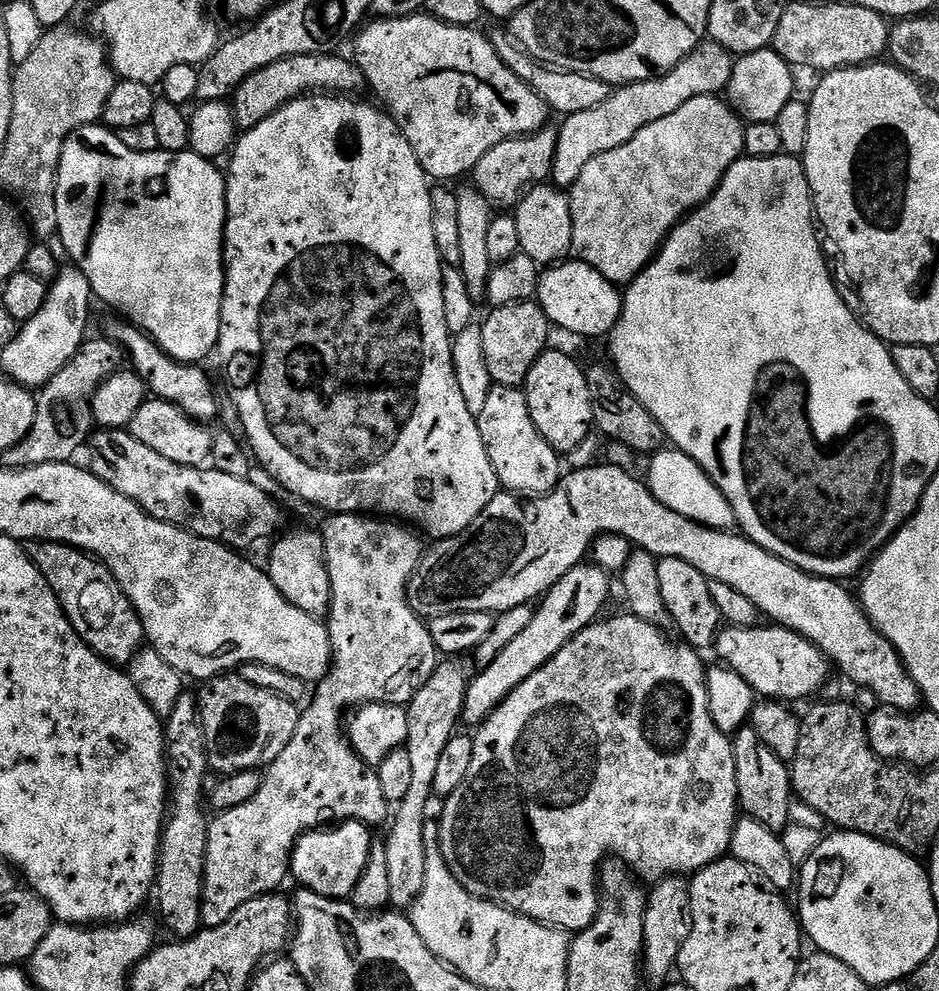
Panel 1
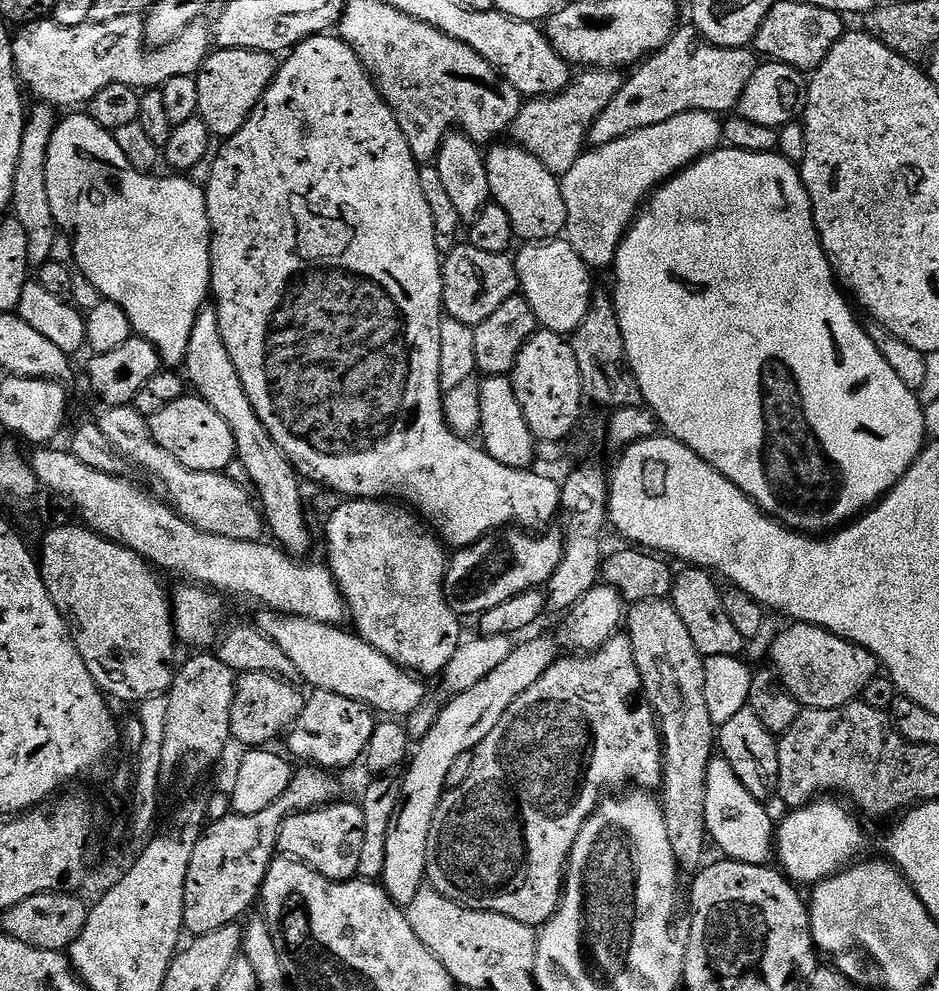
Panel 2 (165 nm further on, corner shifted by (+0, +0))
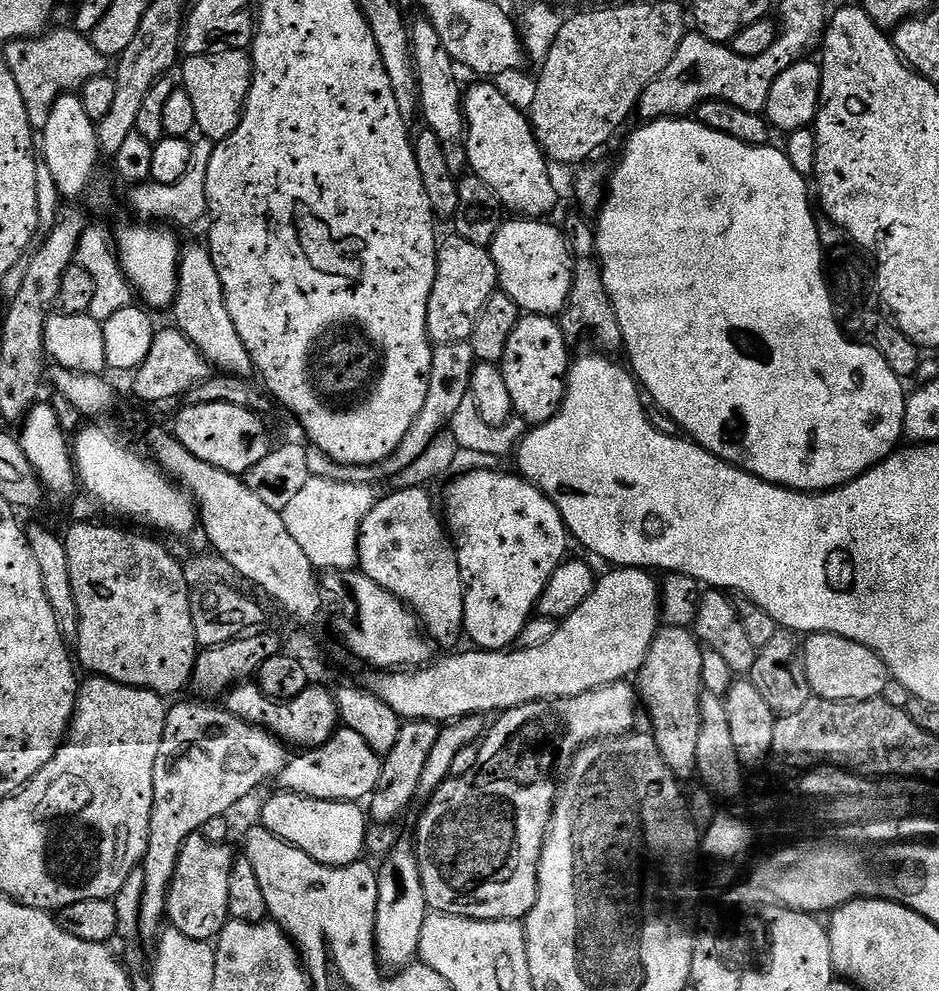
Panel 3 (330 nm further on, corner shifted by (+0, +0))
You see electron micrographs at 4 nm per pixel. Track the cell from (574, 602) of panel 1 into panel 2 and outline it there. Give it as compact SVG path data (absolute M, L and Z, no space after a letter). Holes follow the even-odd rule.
M548 636L528 640L525 644L517 643L506 662L486 674L478 686L470 686L470 690L451 697L447 701L449 704L445 703L441 707L434 726L430 726L427 734L415 745L402 772L398 810L394 810L394 818L390 818L390 831L386 833L386 870L382 887L388 891L395 904L407 906L414 902L414 894L425 887L428 875L426 846L430 842L430 826L444 797L446 778L454 766L454 758L475 752L486 734L490 734L490 730L502 722L502 714L506 714L514 701L526 694L526 690L530 690L530 686L534 686L542 674L546 674L556 659L556 644Z

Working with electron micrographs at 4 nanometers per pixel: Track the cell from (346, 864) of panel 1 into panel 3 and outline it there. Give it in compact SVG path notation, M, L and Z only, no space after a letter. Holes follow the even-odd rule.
M276 790L260 808L259 823L292 848L310 854L314 862L341 868L357 863L366 852L370 820L365 809L351 800L315 800L296 792Z

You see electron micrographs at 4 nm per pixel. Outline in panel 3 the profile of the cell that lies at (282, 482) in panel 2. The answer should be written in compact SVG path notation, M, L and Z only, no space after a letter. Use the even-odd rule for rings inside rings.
M203 243L192 244L180 253L180 263L176 270L176 312L175 327L180 329L196 349L207 358L217 373L237 376L239 380L248 380L253 375L252 359L230 322L230 310L226 310L226 298L222 290L222 278L214 270L214 258Z

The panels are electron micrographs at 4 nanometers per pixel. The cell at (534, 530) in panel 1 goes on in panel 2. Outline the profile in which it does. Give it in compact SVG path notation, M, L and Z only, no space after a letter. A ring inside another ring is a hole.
M515 526L488 533L483 539L474 542L468 548L459 549L448 561L448 569L444 575L444 596L448 605L461 618L478 618L486 610L494 610L494 606L502 606L510 598L523 592L531 592L547 585L548 579L558 570L558 562L564 553L564 538L559 531L545 531L533 534L531 531Z

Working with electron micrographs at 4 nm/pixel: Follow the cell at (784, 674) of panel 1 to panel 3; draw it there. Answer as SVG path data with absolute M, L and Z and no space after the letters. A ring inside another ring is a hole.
M811 633L803 641L802 655L806 678L812 687L813 697L822 700L879 700L890 685L886 662L874 650L838 634Z

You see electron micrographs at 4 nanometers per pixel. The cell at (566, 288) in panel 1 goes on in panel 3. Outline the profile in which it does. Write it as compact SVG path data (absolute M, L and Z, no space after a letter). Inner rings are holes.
M544 218L505 219L490 245L490 251L499 287L510 298L514 298L521 313L556 318L568 306L573 256L563 231L548 222Z

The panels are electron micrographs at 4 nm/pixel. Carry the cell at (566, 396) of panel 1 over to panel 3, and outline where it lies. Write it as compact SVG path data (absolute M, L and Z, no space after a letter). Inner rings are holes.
M521 315L510 342L506 342L506 354L499 362L502 378L506 378L506 390L510 393L512 411L528 426L550 422L558 414L564 401L564 385L568 383L570 343L551 316Z

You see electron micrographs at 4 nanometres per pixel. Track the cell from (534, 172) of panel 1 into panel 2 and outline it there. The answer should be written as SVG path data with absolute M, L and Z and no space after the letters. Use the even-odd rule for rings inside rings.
M593 68L584 70L573 79L565 92L557 96L532 98L521 107L518 118L512 124L510 136L520 147L525 148L546 170L558 178L563 178L566 170L578 162L589 143L588 131L592 124L610 106L612 99L622 90L625 77L619 71L610 68ZM585 144L585 145L584 145Z

